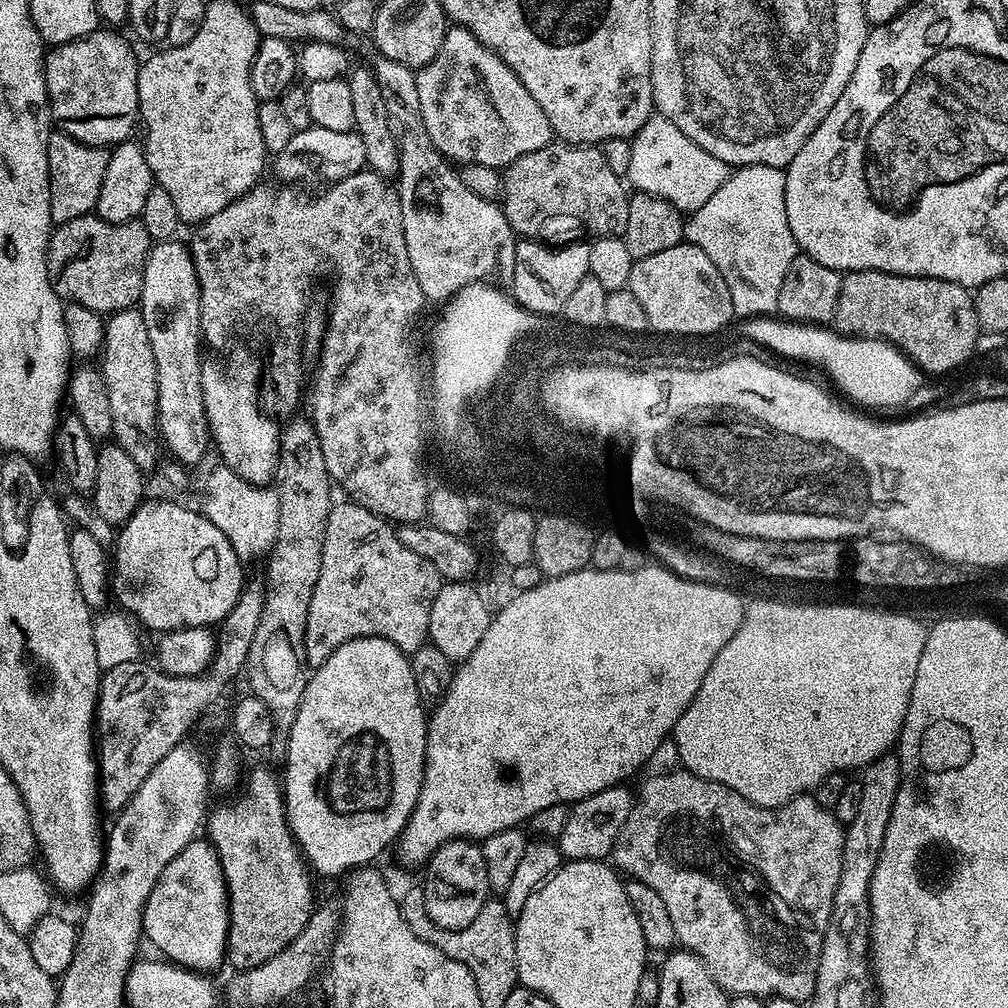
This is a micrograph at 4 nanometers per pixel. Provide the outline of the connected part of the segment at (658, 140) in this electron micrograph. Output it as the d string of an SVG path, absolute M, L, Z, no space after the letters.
M653 114L649 120L631 137L630 170L627 183L636 192L645 192L651 196L670 202L682 214L691 214L708 201L718 191L718 186L726 182L730 175L730 166L722 158L714 158L698 142L686 138L670 118Z

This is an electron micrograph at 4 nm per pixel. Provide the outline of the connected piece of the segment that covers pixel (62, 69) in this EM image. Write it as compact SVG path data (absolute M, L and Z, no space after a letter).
M97 30L77 40L55 45L44 58L44 77L46 78L48 98L54 98L56 104L58 104L58 100L70 100L70 96L76 94L74 86L76 88L84 86L84 82L88 82L88 78L92 78L92 82L96 82L96 126L94 126L96 130L92 130L90 124L82 126L84 130L80 130L80 126L78 126L78 140L84 144L88 140L97 140L100 146L123 144L131 137L128 135L135 128L138 128L138 117L140 114L138 74L140 73L141 61L139 59L136 60L135 50L116 32L119 31Z

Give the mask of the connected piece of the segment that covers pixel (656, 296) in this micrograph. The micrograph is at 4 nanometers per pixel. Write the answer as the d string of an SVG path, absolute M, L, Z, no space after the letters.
M687 242L636 260L630 270L627 289L642 304L649 327L660 334L712 333L735 317L730 290L718 266L706 258L702 249Z

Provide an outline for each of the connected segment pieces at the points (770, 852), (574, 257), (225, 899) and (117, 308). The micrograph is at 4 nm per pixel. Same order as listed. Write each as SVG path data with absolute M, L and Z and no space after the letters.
M687 770L679 771L652 776L641 786L640 796L638 792L638 799L635 801L630 818L621 830L620 839L616 841L616 846L612 850L611 859L615 867L625 877L641 880L646 882L646 886L650 886L650 890L658 890L662 902L666 902L666 910L670 910L676 939L687 951L693 952L701 960L712 960L716 968L756 968L756 998L781 996L799 1002L811 1000L816 989L816 971L820 965L820 955L826 937L816 936L816 928L820 928L820 924L830 924L832 918L832 904L844 869L845 825L841 824L833 809L824 808L812 794L796 796L781 808L763 808L751 804L749 800L742 798L742 794L718 782L695 776L693 772Z
M520 238L516 242L516 265L510 281L510 296L528 311L540 316L555 317L563 313L567 299L577 289L585 275L589 273L590 247L585 244L564 244L561 248L551 248L548 244L539 244L536 238Z
M195 838L188 847L163 868L157 880L154 891L147 898L142 911L142 930L148 939L158 948L164 950L175 940L190 940L196 942L199 938L223 937L228 942L232 932L230 923L236 920L236 908L229 903L228 885L220 857L214 845L207 839Z
M89 214L87 216L79 216L74 218L70 222L59 225L58 230L53 231L50 240L54 247L51 249L51 263L48 266L48 277L52 281L52 291L55 295L59 296L61 301L71 302L73 304L80 304L82 308L90 310L95 314L111 314L114 312L120 312L122 309L133 307L140 299L141 292L141 278L144 272L145 258L148 256L148 250L152 245L152 239L145 230L143 223L136 218L129 221L111 222L106 220L102 223L100 217L97 214Z

